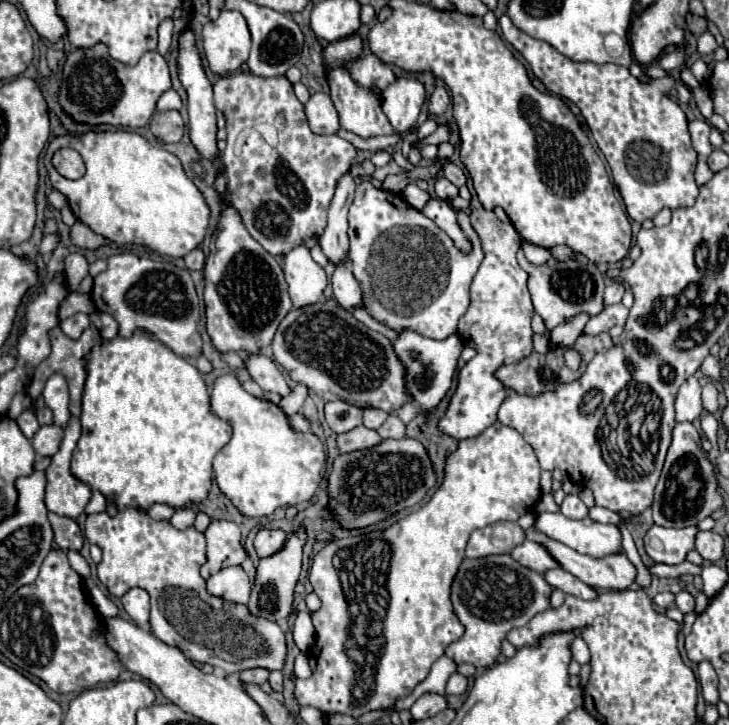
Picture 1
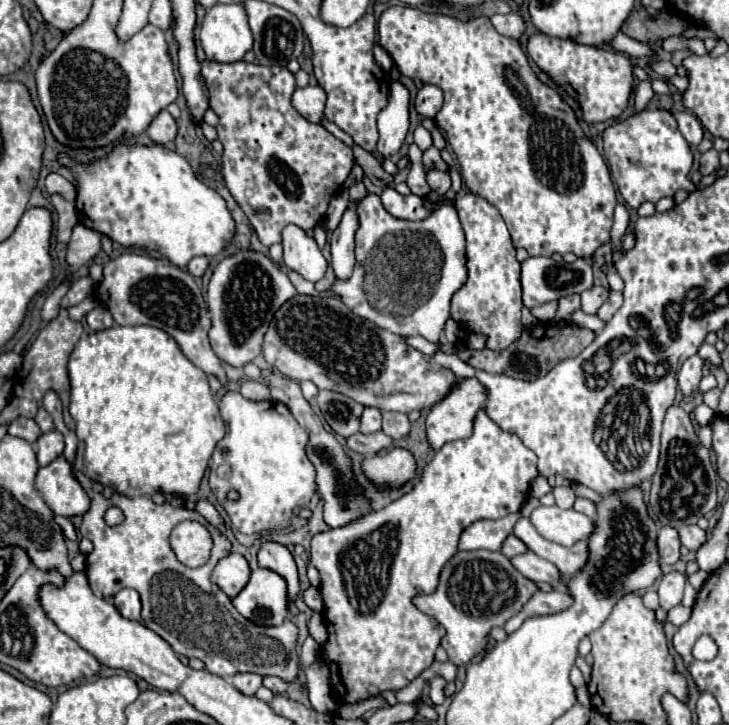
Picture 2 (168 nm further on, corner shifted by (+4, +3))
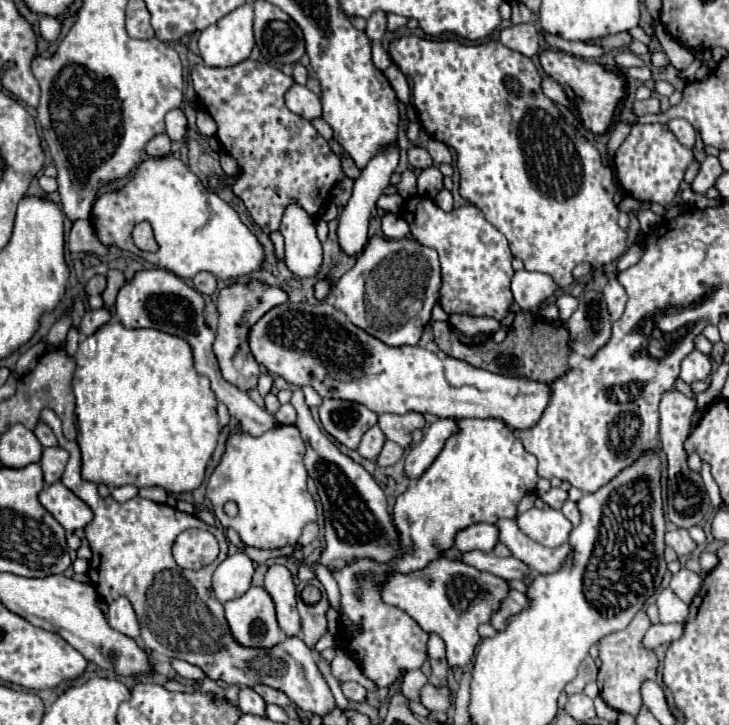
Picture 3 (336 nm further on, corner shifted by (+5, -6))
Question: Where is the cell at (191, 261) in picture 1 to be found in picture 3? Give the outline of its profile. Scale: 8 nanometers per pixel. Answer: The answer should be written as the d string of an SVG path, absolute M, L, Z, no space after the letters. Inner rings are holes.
M200 272L192 278L192 284L194 288L200 292L200 294L206 294L206 296L212 296L216 292L216 286L218 286L218 280L214 274L210 272Z

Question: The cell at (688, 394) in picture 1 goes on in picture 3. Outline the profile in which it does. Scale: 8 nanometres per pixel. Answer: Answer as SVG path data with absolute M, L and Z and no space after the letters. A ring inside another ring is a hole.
M692 350L684 360L682 360L682 372L680 378L684 382L696 382L696 380L706 380L712 372L712 356L700 352L700 350Z

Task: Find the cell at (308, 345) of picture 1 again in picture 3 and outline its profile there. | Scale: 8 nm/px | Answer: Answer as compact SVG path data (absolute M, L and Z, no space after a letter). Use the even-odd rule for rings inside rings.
M284 302L274 306L250 328L248 344L258 364L264 364L270 374L278 374L296 386L314 386L314 378L324 376L340 382L364 378L370 382L380 380L380 390L388 384L390 404L388 410L376 410L378 414L428 412L440 418L502 418L508 426L526 430L540 420L552 394L546 382L494 374L458 358L438 358L434 352L420 346L386 346L378 342L378 338L370 338L370 334L358 330L346 314L328 302L314 306Z

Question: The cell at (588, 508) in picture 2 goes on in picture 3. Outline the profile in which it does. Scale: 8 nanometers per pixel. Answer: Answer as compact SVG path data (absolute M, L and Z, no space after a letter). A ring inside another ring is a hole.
M566 500L566 502L564 502L564 506L562 506L562 514L572 522L572 526L578 526L578 522L580 522L580 514L578 514L578 508L576 508L576 504L574 504L572 500Z

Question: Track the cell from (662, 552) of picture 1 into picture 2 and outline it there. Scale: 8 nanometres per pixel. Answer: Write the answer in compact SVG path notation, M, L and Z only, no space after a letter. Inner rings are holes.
M661 527L657 533L657 551L661 557L661 563L673 565L679 561L679 533L673 527Z

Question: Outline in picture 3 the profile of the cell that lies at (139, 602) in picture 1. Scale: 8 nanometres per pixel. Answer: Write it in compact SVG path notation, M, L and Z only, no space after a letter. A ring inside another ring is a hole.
M118 598L114 602L108 604L108 614L106 614L106 620L108 624L130 636L130 638L138 638L140 636L140 628L138 628L138 620L136 620L136 614L134 614L134 608L132 604L126 600L126 598Z

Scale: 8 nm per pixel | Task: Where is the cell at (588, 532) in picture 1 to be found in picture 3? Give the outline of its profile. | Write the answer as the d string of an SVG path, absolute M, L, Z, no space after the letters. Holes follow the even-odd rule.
M530 508L516 516L516 524L526 536L550 548L566 542L572 530L570 520L552 508Z

